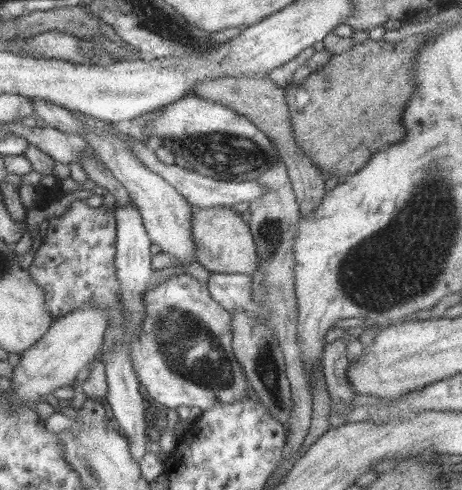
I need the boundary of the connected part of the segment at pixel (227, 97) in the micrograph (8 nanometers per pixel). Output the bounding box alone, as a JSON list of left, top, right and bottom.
[189,75,325,217]

